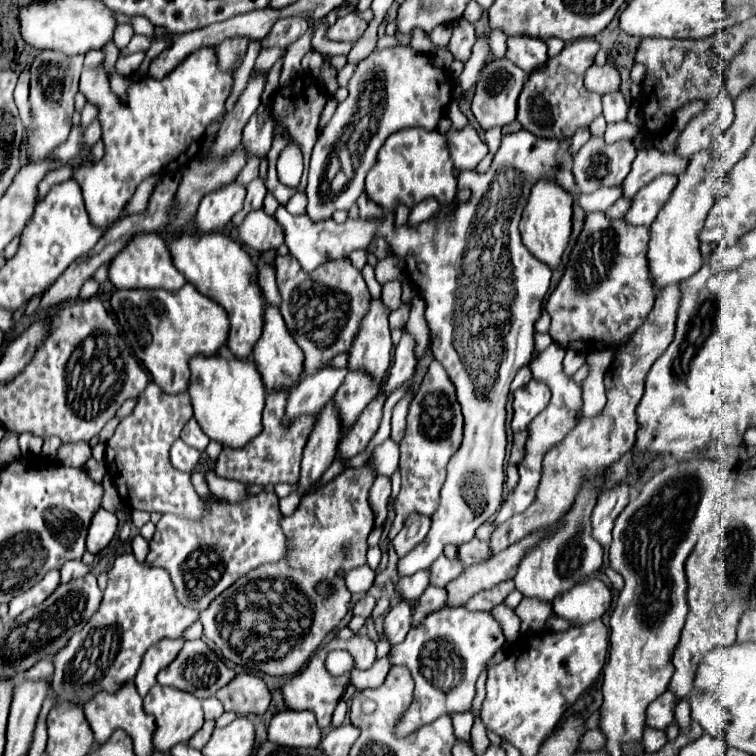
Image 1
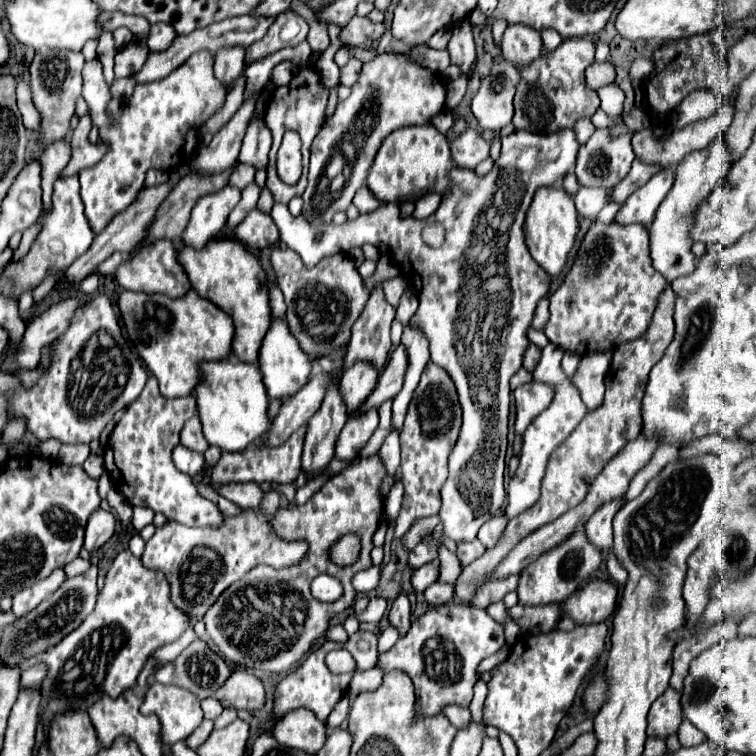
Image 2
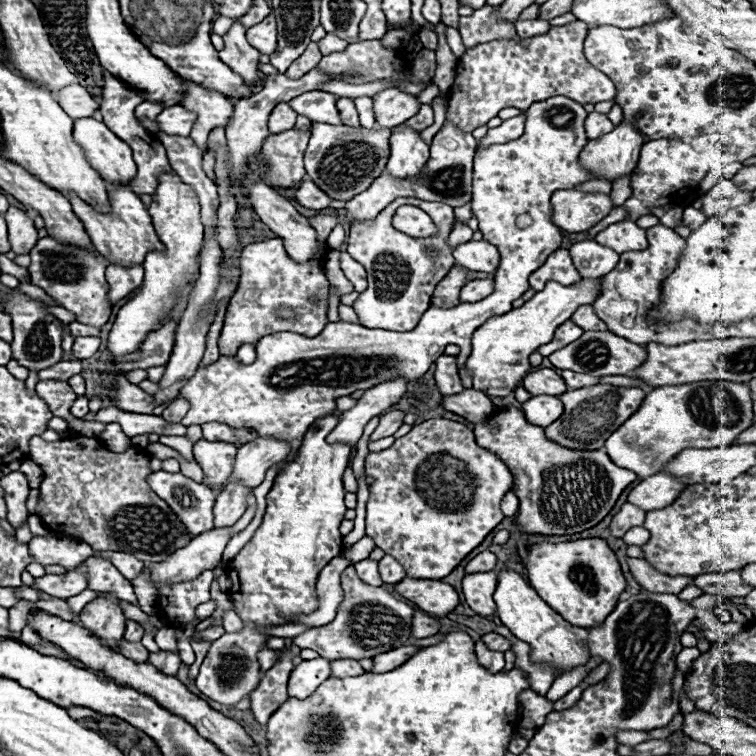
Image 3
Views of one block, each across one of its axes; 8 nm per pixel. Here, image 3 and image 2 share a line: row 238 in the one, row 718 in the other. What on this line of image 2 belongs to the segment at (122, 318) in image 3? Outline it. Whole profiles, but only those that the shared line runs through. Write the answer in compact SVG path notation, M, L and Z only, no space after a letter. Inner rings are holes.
M154 682L142 704L144 714L156 714L162 722L164 746L186 740L190 732L202 722L200 700L180 686L164 686Z

